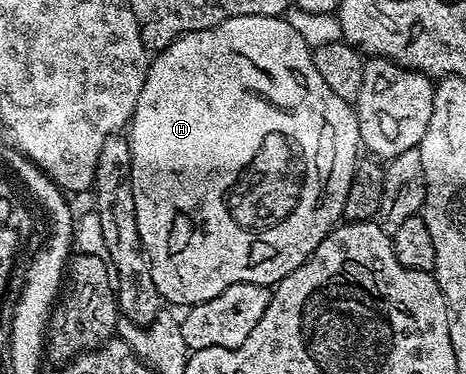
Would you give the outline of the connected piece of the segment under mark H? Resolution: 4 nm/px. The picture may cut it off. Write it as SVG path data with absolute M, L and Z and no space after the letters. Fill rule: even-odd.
M240 16L239 18L227 18L213 28L199 30L198 32L188 32L186 36L172 40L163 51L156 53L150 59L147 78L143 82L143 90L139 94L139 102L133 111L133 119L128 125L127 135L129 137L129 149L131 150L131 174L129 175L129 181L131 182L131 190L135 198L135 222L139 230L139 238L141 239L145 258L149 261L151 282L155 282L155 290L161 295L162 301L169 303L170 300L173 304L185 304L184 306L207 302L211 298L215 298L215 294L223 294L223 290L227 290L227 286L235 286L236 284L275 286L284 276L294 272L312 254L315 246L319 246L319 242L323 242L325 235L338 227L345 210L345 203L347 202L347 190L351 186L351 178L357 169L359 159L357 148L360 149L362 147L361 131L359 130L359 122L357 121L357 113L354 105L339 98L337 94L328 88L327 82L323 82L322 76L319 75L319 70L315 70L313 54L307 46L307 42L303 42L303 38L299 38L295 26L291 26L288 19L280 16Z

